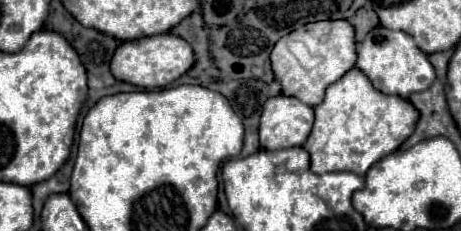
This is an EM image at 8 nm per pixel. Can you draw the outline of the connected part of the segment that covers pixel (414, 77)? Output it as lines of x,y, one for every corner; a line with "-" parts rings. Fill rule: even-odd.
381,25
369,31
363,43
357,47
357,67
371,79
375,89
401,97
423,91
435,81
435,69
429,63
427,53
415,45
413,37
405,31
391,31

